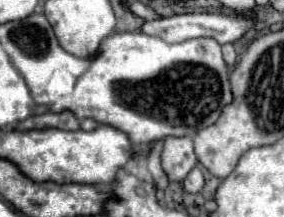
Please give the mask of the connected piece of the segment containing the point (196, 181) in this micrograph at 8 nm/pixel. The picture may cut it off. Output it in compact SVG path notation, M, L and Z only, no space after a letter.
M193 168L189 174L187 174L187 178L183 180L183 184L185 184L185 190L187 192L201 192L201 188L203 188L203 172L201 172L201 168Z

